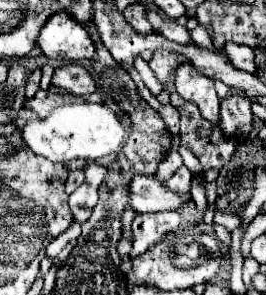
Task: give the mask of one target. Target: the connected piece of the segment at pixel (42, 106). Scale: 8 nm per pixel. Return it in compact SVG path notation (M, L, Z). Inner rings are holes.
M39 89L39 91L35 93L35 97L33 97L33 99L25 101L25 107L33 109L39 117L47 117L47 115L53 111L53 107L63 105L63 103L69 103L69 95L61 97L61 95L57 95L57 93L41 91L41 89Z

